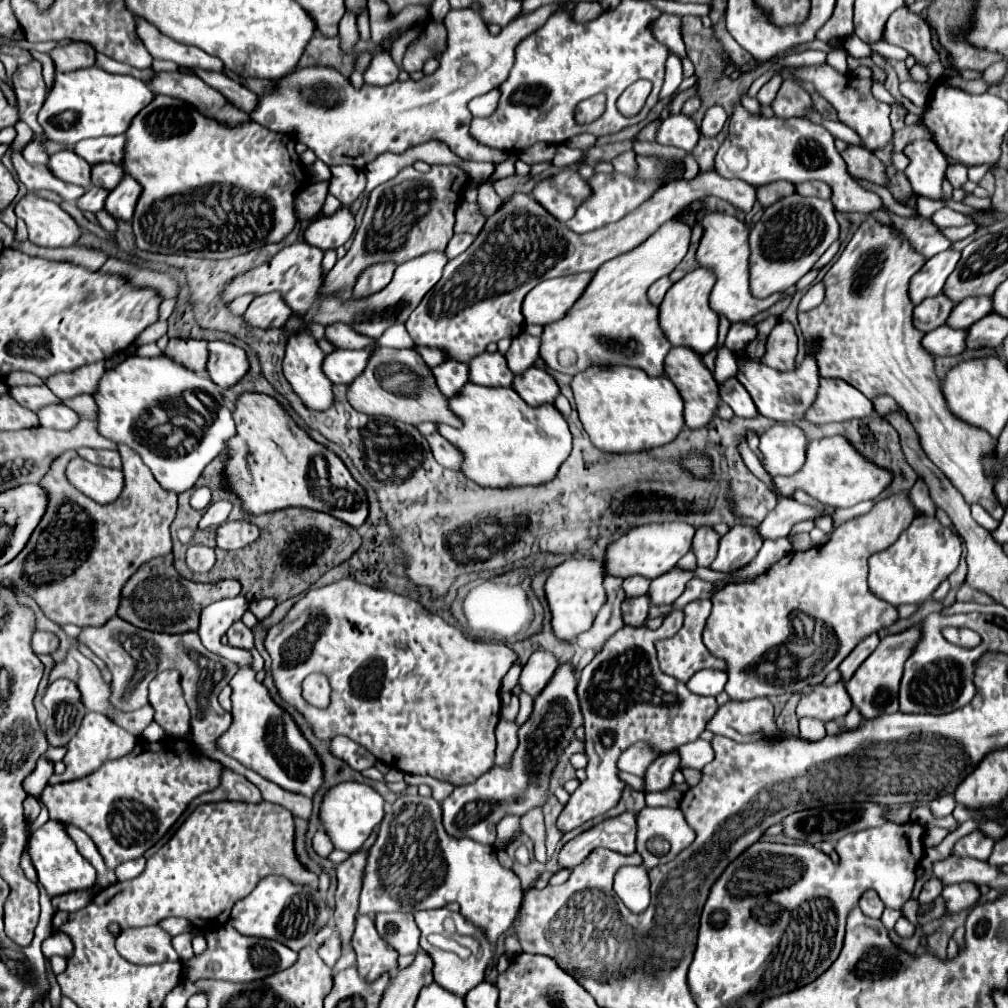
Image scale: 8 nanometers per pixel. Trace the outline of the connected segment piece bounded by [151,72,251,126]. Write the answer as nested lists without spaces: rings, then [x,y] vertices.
[[[157,72],[151,82],[151,88],[157,94],[167,94],[193,104],[197,110],[201,110],[201,114],[221,122],[223,126],[239,126],[243,122],[251,122],[247,112],[239,110],[219,90],[207,86],[195,74]]]

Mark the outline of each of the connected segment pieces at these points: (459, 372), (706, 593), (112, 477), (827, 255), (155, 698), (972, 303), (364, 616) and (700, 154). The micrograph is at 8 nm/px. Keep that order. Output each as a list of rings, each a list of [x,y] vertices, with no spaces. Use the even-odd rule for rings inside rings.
[[[447,360],[441,366],[435,366],[433,376],[437,380],[441,394],[445,394],[445,398],[453,398],[455,394],[461,392],[465,382],[469,382],[467,364],[455,362],[455,360]]]
[[[693,578],[693,580],[687,584],[685,592],[675,600],[675,608],[683,608],[685,604],[689,604],[689,602],[693,602],[693,600],[711,598],[711,596],[713,596],[711,590],[713,590],[713,584],[711,584],[711,582],[705,582],[705,580],[701,580],[701,578]]]
[[[75,458],[67,464],[67,480],[85,496],[99,504],[113,502],[123,488],[123,472],[103,466],[93,466],[83,458]]]
[[[839,240],[835,241],[827,250],[826,252],[819,258],[819,260],[815,263],[812,270],[822,268],[827,263],[829,263],[835,254],[839,251],[840,242]]]
[[[177,670],[159,672],[149,684],[149,702],[155,706],[155,722],[169,734],[179,736],[189,730],[189,708],[183,700]]]
[[[991,296],[965,298],[965,302],[955,304],[945,324],[957,330],[967,330],[971,324],[975,324],[979,318],[983,318],[989,312],[991,312]]]
[[[339,580],[339,582],[333,582],[329,586],[323,586],[323,588],[313,588],[301,600],[297,600],[293,604],[293,608],[287,612],[287,616],[277,626],[273,626],[269,630],[269,634],[265,636],[265,648],[267,648],[269,656],[271,656],[271,674],[273,674],[273,682],[275,682],[275,688],[279,692],[279,696],[287,704],[297,708],[299,714],[305,716],[305,720],[311,724],[311,728],[313,728],[313,732],[315,732],[315,736],[319,740],[329,742],[339,734],[349,736],[353,742],[367,748],[377,760],[381,760],[389,768],[397,768],[397,770],[401,770],[405,774],[433,776],[433,778],[449,782],[453,786],[465,786],[465,784],[477,780],[479,776],[483,776],[487,770],[491,770],[491,766],[493,766],[493,750],[497,748],[495,728],[497,728],[499,712],[501,712],[499,688],[501,688],[503,676],[507,674],[507,670],[511,668],[511,664],[517,658],[517,654],[511,648],[507,648],[505,644],[473,642],[469,638],[465,638],[461,634],[461,630],[457,630],[455,626],[449,626],[443,618],[439,618],[437,614],[431,614],[427,608],[423,608],[417,600],[411,600],[407,596],[399,596],[399,594],[389,592],[385,588],[371,588],[371,586],[355,582],[355,580]],[[311,672],[319,672],[319,674],[325,674],[329,678],[331,704],[325,710],[307,704],[305,698],[301,696],[301,684]]]
[[[729,120],[716,137],[700,138],[697,146],[693,150],[693,155],[701,171],[714,170],[715,156],[729,134],[728,126]]]

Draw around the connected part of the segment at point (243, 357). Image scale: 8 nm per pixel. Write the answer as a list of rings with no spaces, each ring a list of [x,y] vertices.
[[[209,342],[207,374],[219,388],[235,386],[249,370],[247,354],[225,342]]]

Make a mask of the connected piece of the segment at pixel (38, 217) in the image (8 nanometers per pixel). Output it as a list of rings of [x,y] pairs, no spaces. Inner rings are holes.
[[[33,194],[23,196],[15,204],[15,214],[17,218],[25,220],[29,240],[37,246],[47,248],[73,246],[83,234],[75,218],[69,216],[65,210],[61,210],[59,204],[37,198]]]

